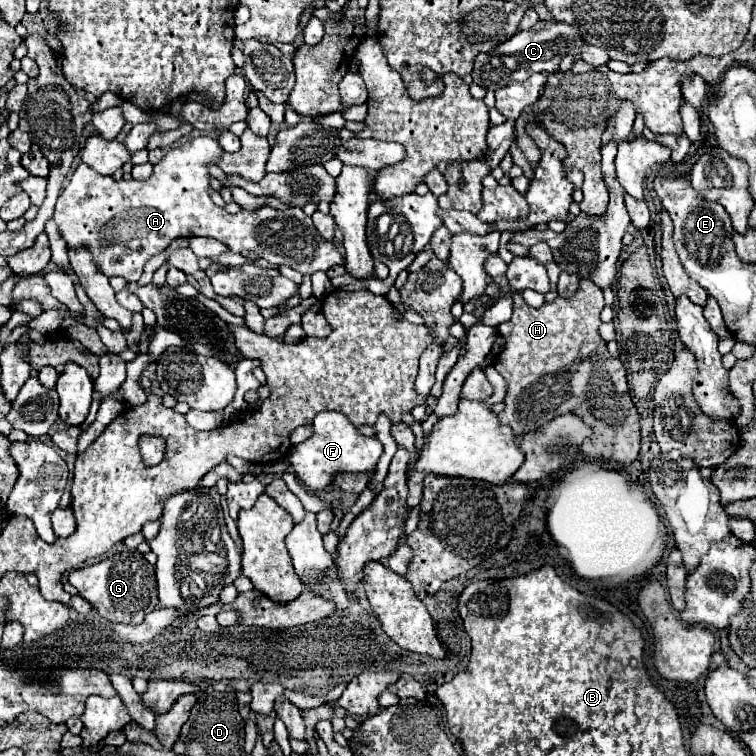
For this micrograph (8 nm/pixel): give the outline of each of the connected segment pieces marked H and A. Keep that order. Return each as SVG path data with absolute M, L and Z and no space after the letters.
M588 280L580 282L580 288L572 298L568 300L556 298L552 304L544 304L542 308L530 308L518 292L514 294L512 318L496 328L498 334L504 336L506 344L498 354L494 368L502 374L502 378L508 384L508 394L504 398L506 408L504 412L498 414L498 418L502 424L508 424L514 430L516 438L520 438L522 434L546 424L546 420L552 420L552 416L560 416L568 412L578 414L596 432L592 440L586 440L586 444L582 444L584 456L596 460L602 458L602 462L632 464L638 460L638 452L640 452L640 424L638 424L640 416L630 398L624 364L608 354L606 342L598 334L598 328L602 324L600 312L604 310L604 306L606 304L604 304L602 290L596 284L590 284Z
M210 136L186 140L186 144L168 150L144 182L116 182L112 176L102 176L80 162L56 202L54 220L60 236L72 250L84 246L104 276L122 276L128 282L138 280L144 264L180 236L208 236L226 244L234 254L256 252L270 264L286 264L300 274L314 274L334 264L344 264L338 246L326 244L318 236L312 218L302 208L274 210L264 206L238 214L228 214L224 208L218 208L208 192L208 162L218 164L222 152L218 140Z

